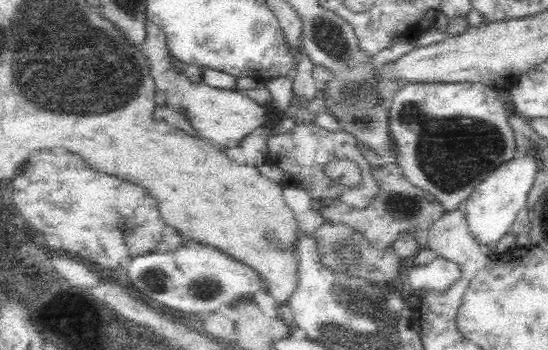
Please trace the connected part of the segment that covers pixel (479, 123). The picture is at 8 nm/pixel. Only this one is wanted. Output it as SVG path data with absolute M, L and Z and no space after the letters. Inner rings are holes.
M405 81L397 91L391 107L391 133L399 147L397 165L419 187L431 191L445 207L445 211L457 209L469 193L501 165L521 157L517 153L515 131L509 125L509 111L499 101L499 89L485 83L441 83L441 81Z

